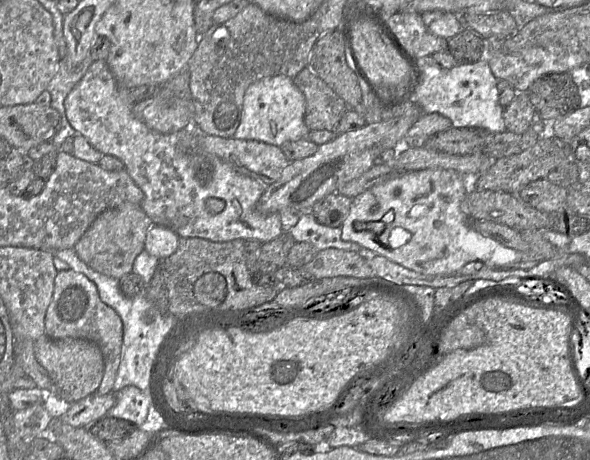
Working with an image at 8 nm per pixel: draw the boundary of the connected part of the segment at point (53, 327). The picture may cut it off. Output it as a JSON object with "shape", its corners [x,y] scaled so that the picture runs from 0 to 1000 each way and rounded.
{"shape":[[[122,585],[97,591],[86,657],[76,685],[76,724],[88,737],[137,735],[163,746],[175,772],[176,811],[164,857],[192,852],[207,774],[208,707],[200,683],[168,646],[163,620]]]}

